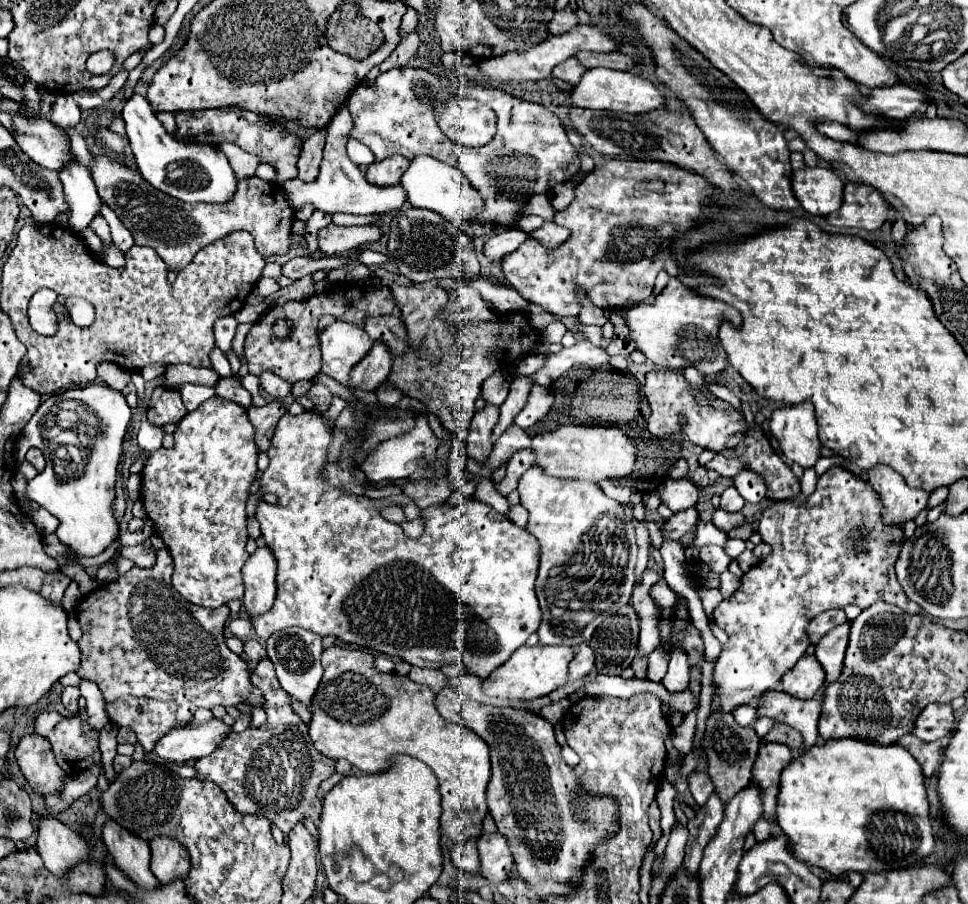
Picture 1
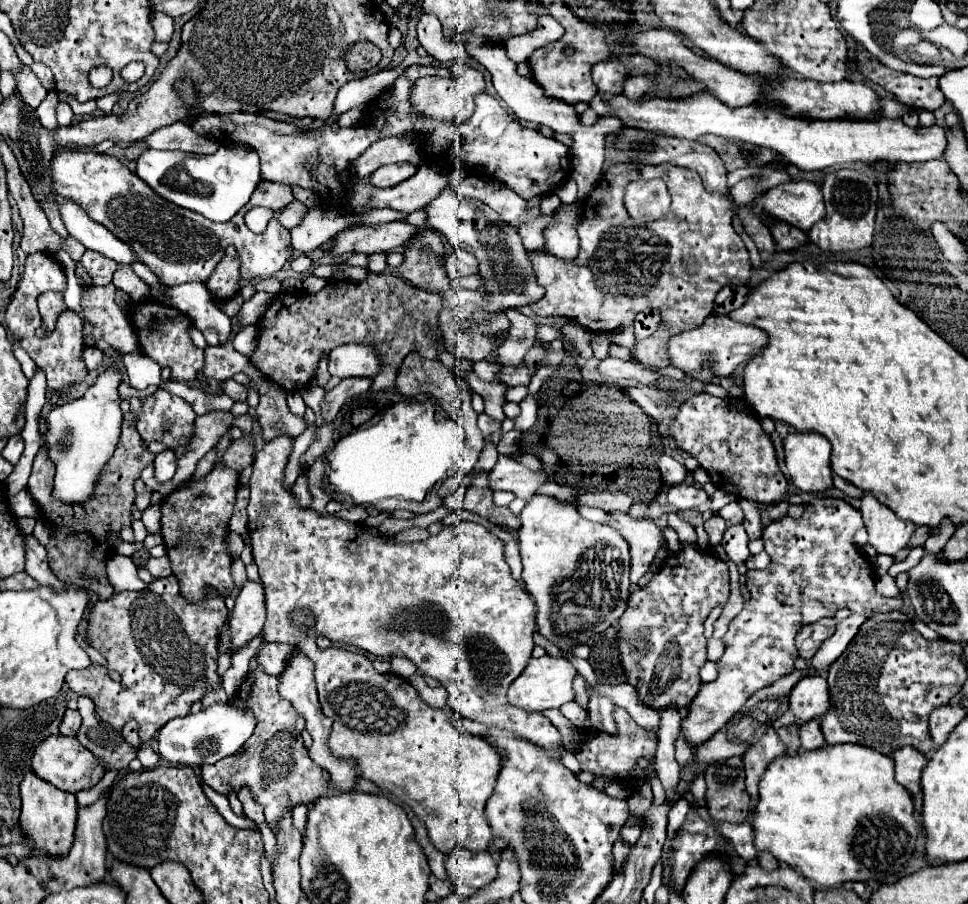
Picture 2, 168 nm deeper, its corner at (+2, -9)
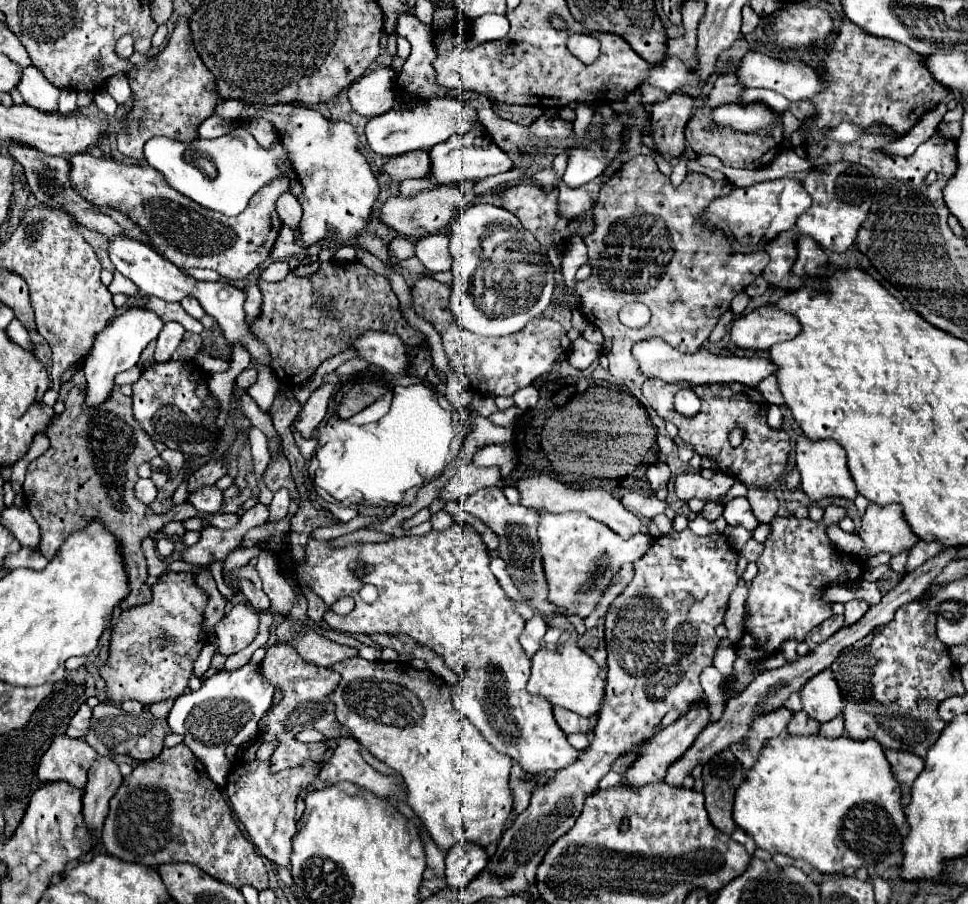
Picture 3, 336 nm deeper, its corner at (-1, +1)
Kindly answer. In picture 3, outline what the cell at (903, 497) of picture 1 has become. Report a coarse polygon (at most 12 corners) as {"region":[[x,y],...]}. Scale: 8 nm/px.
{"region":[[868,504],[858,536],[864,562],[918,542],[902,510]]}

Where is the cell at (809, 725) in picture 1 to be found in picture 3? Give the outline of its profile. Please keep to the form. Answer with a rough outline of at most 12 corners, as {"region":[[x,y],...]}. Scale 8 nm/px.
{"region":[[844,718],[822,724],[818,736],[844,736]]}

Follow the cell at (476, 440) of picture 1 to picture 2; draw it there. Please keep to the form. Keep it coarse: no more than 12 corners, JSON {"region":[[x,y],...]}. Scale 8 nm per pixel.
{"region":[[489,470],[471,474],[461,510],[515,532],[519,518],[493,504]]}

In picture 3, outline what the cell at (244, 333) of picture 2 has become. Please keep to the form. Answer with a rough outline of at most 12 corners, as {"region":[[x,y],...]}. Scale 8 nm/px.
{"region":[[258,368],[258,382],[248,394],[268,412],[278,390],[270,368]]}

